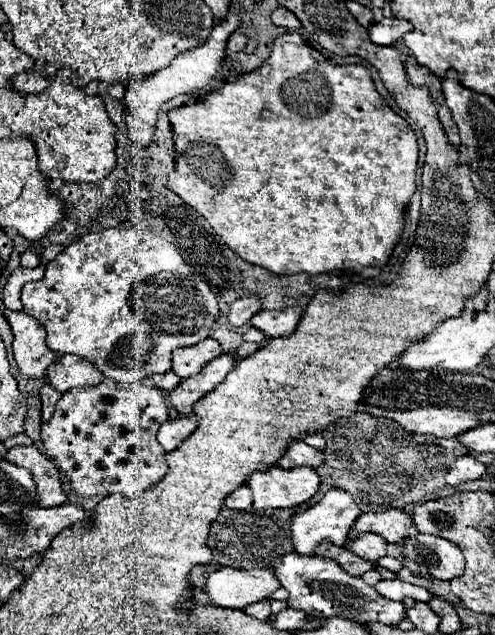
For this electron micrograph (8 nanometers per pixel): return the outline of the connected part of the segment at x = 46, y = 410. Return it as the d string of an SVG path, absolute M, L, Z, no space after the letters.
M47 383L41 387L39 395L41 395L41 421L49 421L53 409L55 409L55 403L61 399L61 393L57 393L57 389L53 389Z

